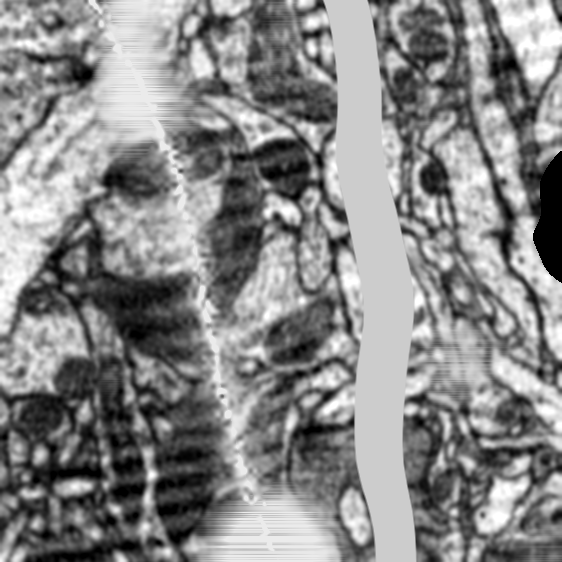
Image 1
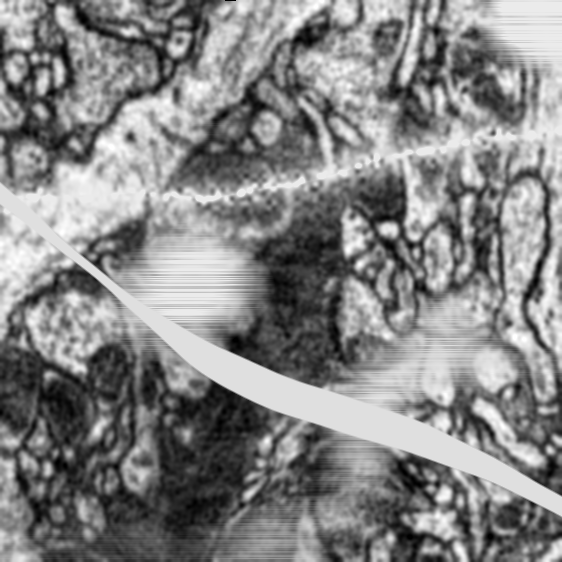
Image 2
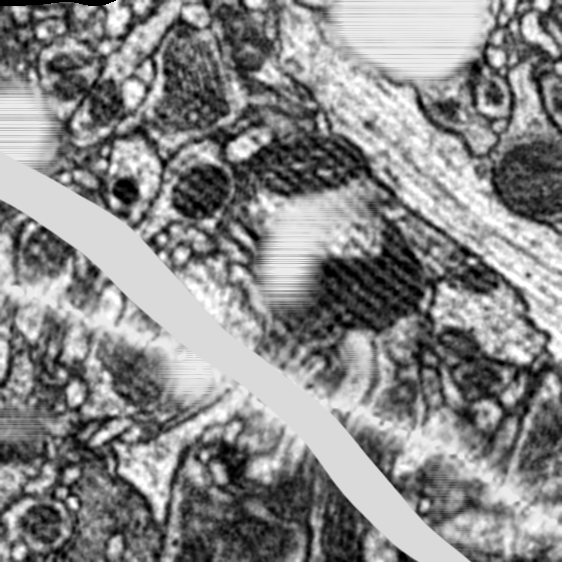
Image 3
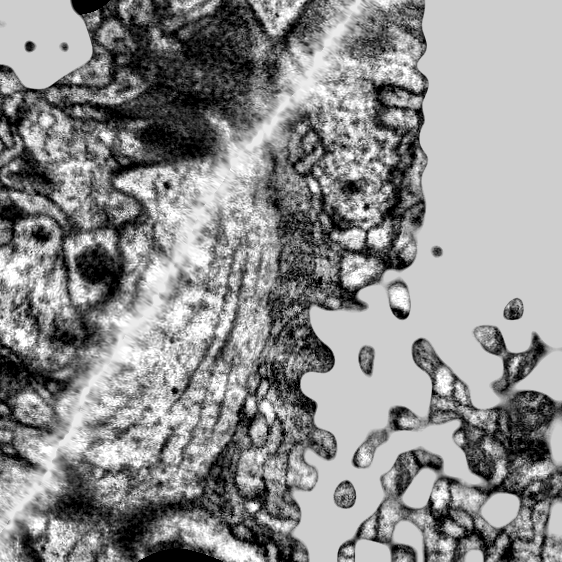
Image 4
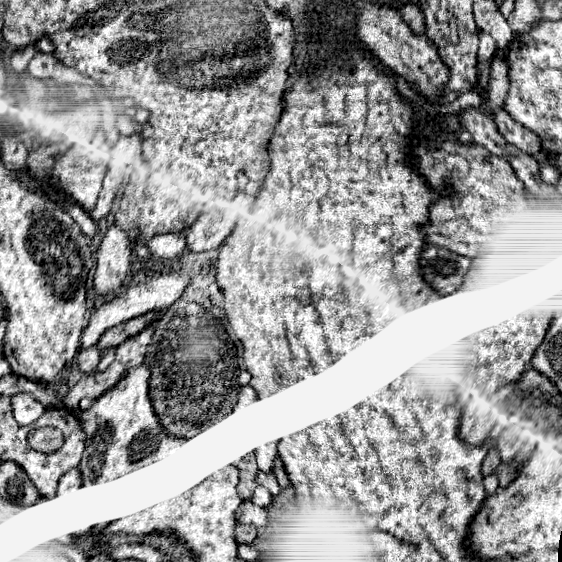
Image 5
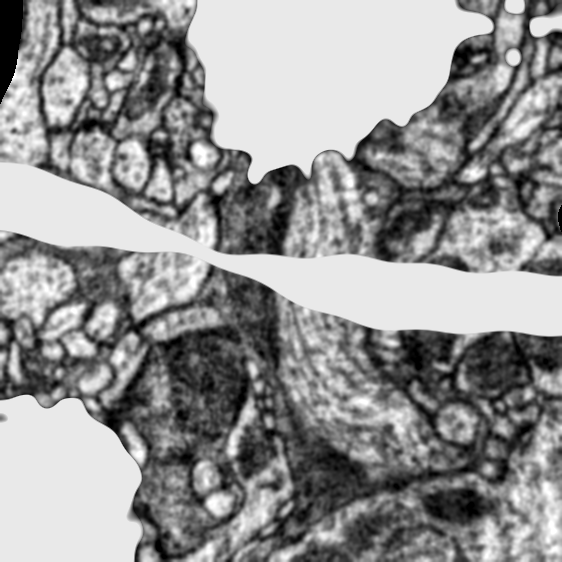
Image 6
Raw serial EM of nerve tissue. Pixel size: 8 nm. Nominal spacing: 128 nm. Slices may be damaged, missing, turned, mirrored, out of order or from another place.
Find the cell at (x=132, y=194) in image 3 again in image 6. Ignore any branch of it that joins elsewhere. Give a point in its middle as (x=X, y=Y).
(x=132, y=169)

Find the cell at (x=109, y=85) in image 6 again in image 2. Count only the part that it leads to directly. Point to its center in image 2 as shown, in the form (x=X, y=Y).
(x=470, y=176)

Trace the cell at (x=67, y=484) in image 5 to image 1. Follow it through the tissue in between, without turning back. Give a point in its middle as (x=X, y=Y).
(x=495, y=513)

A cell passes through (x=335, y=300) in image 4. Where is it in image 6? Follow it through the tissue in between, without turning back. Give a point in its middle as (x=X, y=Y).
(x=163, y=328)

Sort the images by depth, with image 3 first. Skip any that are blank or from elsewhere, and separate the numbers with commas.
3, 1, 2, 6, 4, 5

